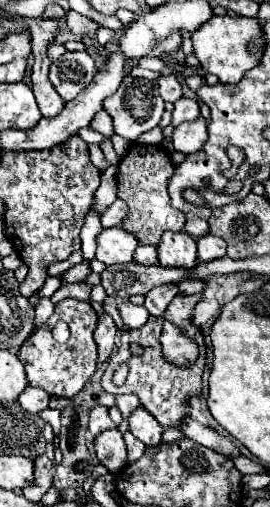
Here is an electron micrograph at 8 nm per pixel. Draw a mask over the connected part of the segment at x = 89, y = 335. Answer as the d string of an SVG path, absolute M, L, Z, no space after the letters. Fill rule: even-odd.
M65 299L57 303L55 313L49 317L49 321L39 329L35 329L35 333L29 335L29 339L19 349L19 359L25 365L29 385L41 387L51 397L53 395L73 397L75 393L79 393L87 383L87 379L95 373L97 365L97 345L93 341L95 327L97 327L97 313L89 303L77 299ZM57 321L65 321L69 325L71 337L65 345L59 345L51 335L51 329L55 327Z

